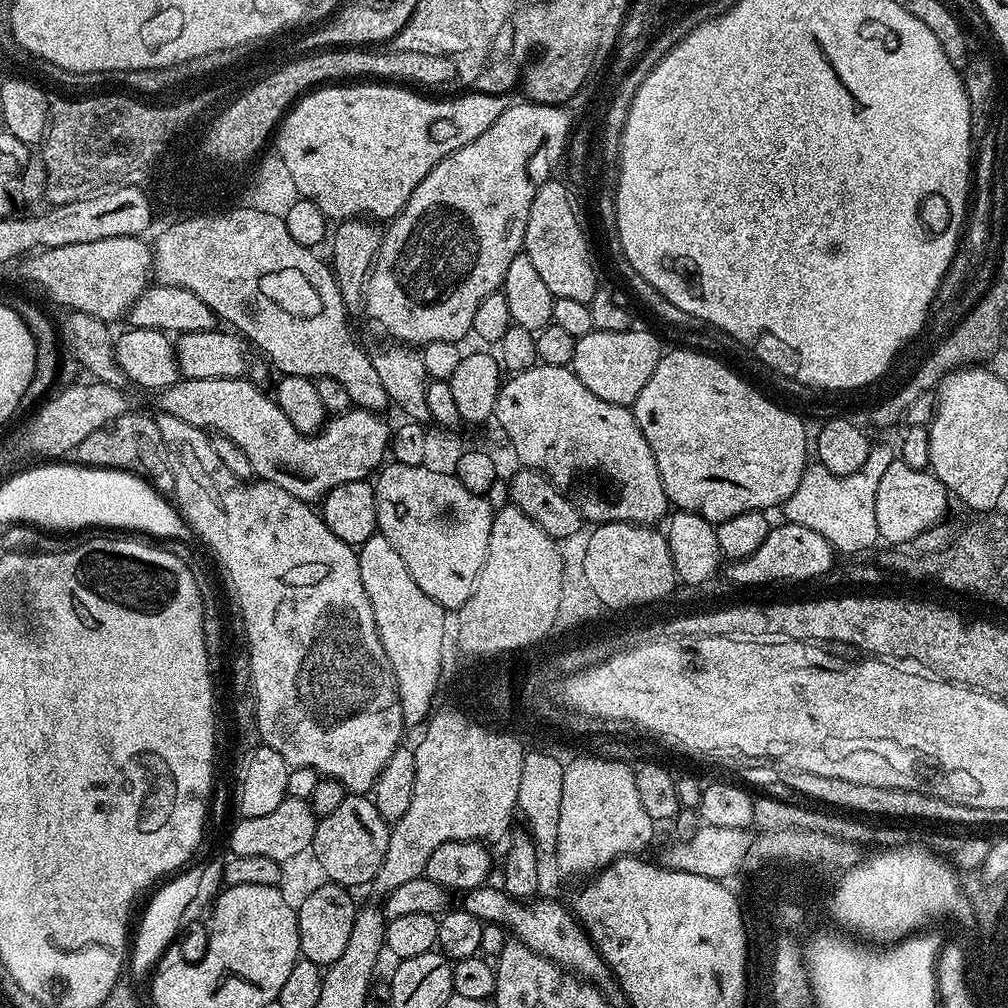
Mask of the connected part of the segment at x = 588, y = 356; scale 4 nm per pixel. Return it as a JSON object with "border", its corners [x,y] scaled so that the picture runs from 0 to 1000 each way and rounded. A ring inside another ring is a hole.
{"border":[[[628,323],[621,329],[589,327],[571,338],[565,364],[577,383],[593,391],[597,399],[626,403],[630,401],[633,391],[637,391],[637,383],[645,379],[645,371],[649,371],[649,363],[653,363],[656,352],[654,335],[634,323]]]}

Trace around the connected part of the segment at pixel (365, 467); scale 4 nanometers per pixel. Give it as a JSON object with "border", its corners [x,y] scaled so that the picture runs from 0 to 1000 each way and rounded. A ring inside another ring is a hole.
{"border":[[[180,375],[170,385],[162,386],[158,393],[158,408],[173,411],[173,415],[188,423],[205,426],[207,430],[215,434],[234,439],[240,449],[246,453],[250,467],[257,475],[268,478],[284,486],[284,490],[292,490],[292,494],[303,498],[320,497],[327,486],[343,478],[365,476],[382,459],[387,448],[387,421],[385,425],[380,412],[350,403],[343,409],[330,412],[311,433],[302,433],[296,427],[292,427],[292,423],[288,423],[288,415],[280,411],[273,396],[269,392],[262,393],[258,386],[253,385],[246,378],[246,375],[237,377],[232,375],[200,375],[199,377]]]}

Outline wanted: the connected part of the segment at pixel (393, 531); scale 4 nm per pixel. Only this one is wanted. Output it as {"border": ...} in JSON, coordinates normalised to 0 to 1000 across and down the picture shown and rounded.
{"border":[[[385,458],[376,465],[371,476],[373,523],[376,531],[381,532],[391,546],[395,546],[395,554],[403,558],[403,565],[407,565],[407,573],[411,573],[413,580],[438,603],[455,605],[466,593],[480,561],[490,509],[480,492],[462,486],[462,482],[458,482],[447,467],[432,468],[425,463]]]}

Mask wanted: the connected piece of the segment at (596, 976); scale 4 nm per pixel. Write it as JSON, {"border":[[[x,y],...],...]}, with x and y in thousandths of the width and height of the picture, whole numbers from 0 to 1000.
{"border":[[[477,879],[468,882],[459,890],[459,900],[470,907],[477,915],[496,917],[511,932],[517,933],[526,942],[530,942],[536,948],[555,956],[557,960],[578,970],[583,974],[595,974],[600,967],[604,967],[605,961],[599,955],[599,951],[587,936],[578,916],[570,908],[567,909],[556,897],[548,893],[536,893],[528,891],[524,894],[515,894],[497,883],[495,880],[484,881]]]}

